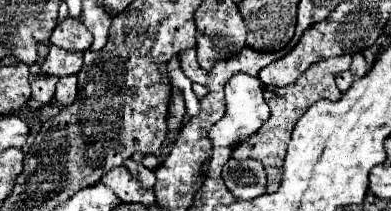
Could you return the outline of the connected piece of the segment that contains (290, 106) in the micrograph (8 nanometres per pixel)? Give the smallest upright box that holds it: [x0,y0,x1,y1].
[234,56,352,192]

